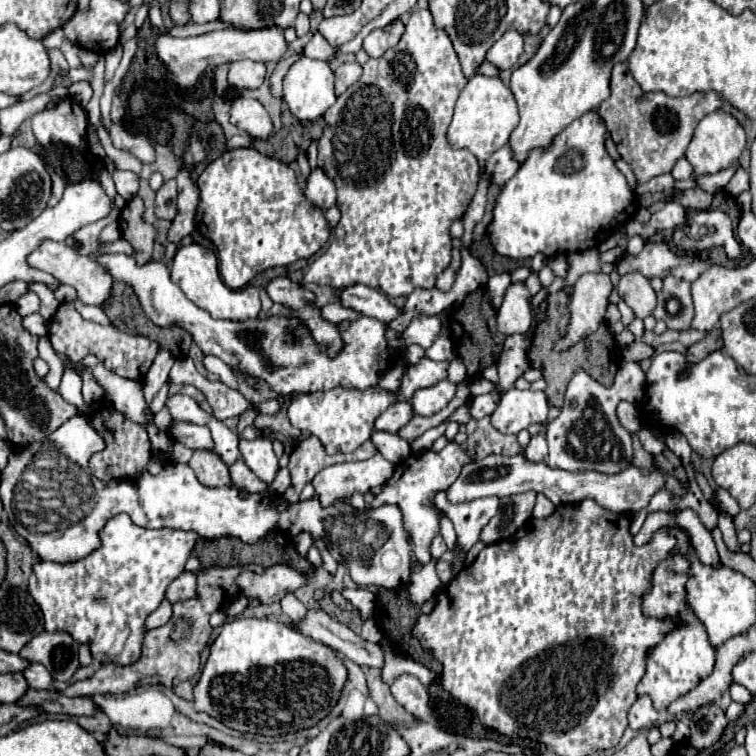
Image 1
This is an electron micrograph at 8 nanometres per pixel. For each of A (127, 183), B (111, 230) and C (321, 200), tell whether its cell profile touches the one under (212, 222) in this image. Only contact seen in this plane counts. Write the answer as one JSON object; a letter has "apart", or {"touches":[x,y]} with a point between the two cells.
{"A":"apart","B":"apart","C":{"touches":[312,201]}}

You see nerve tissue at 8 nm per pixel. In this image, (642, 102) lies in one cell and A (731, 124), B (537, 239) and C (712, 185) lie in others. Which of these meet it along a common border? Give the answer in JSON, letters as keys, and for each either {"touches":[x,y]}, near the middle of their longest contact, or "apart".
{"A":{"touches":[696,127]},"B":{"touches":[603,121]},"C":"apart"}

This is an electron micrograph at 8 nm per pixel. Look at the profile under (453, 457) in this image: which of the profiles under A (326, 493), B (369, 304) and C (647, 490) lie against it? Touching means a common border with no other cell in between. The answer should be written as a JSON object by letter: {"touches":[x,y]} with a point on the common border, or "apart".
{"A":{"touches":[391,476]},"B":"apart","C":{"touches":[458,473]}}

